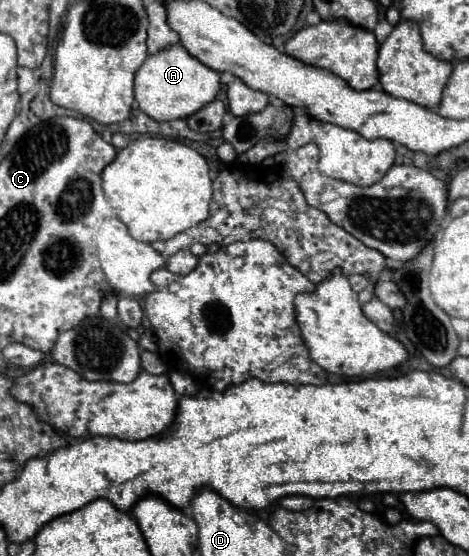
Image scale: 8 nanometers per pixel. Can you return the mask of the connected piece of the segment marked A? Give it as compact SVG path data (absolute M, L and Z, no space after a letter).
M181 44L151 54L135 74L135 100L137 106L157 122L187 118L201 110L205 104L217 98L221 90L219 72L211 70L195 56L191 56Z

